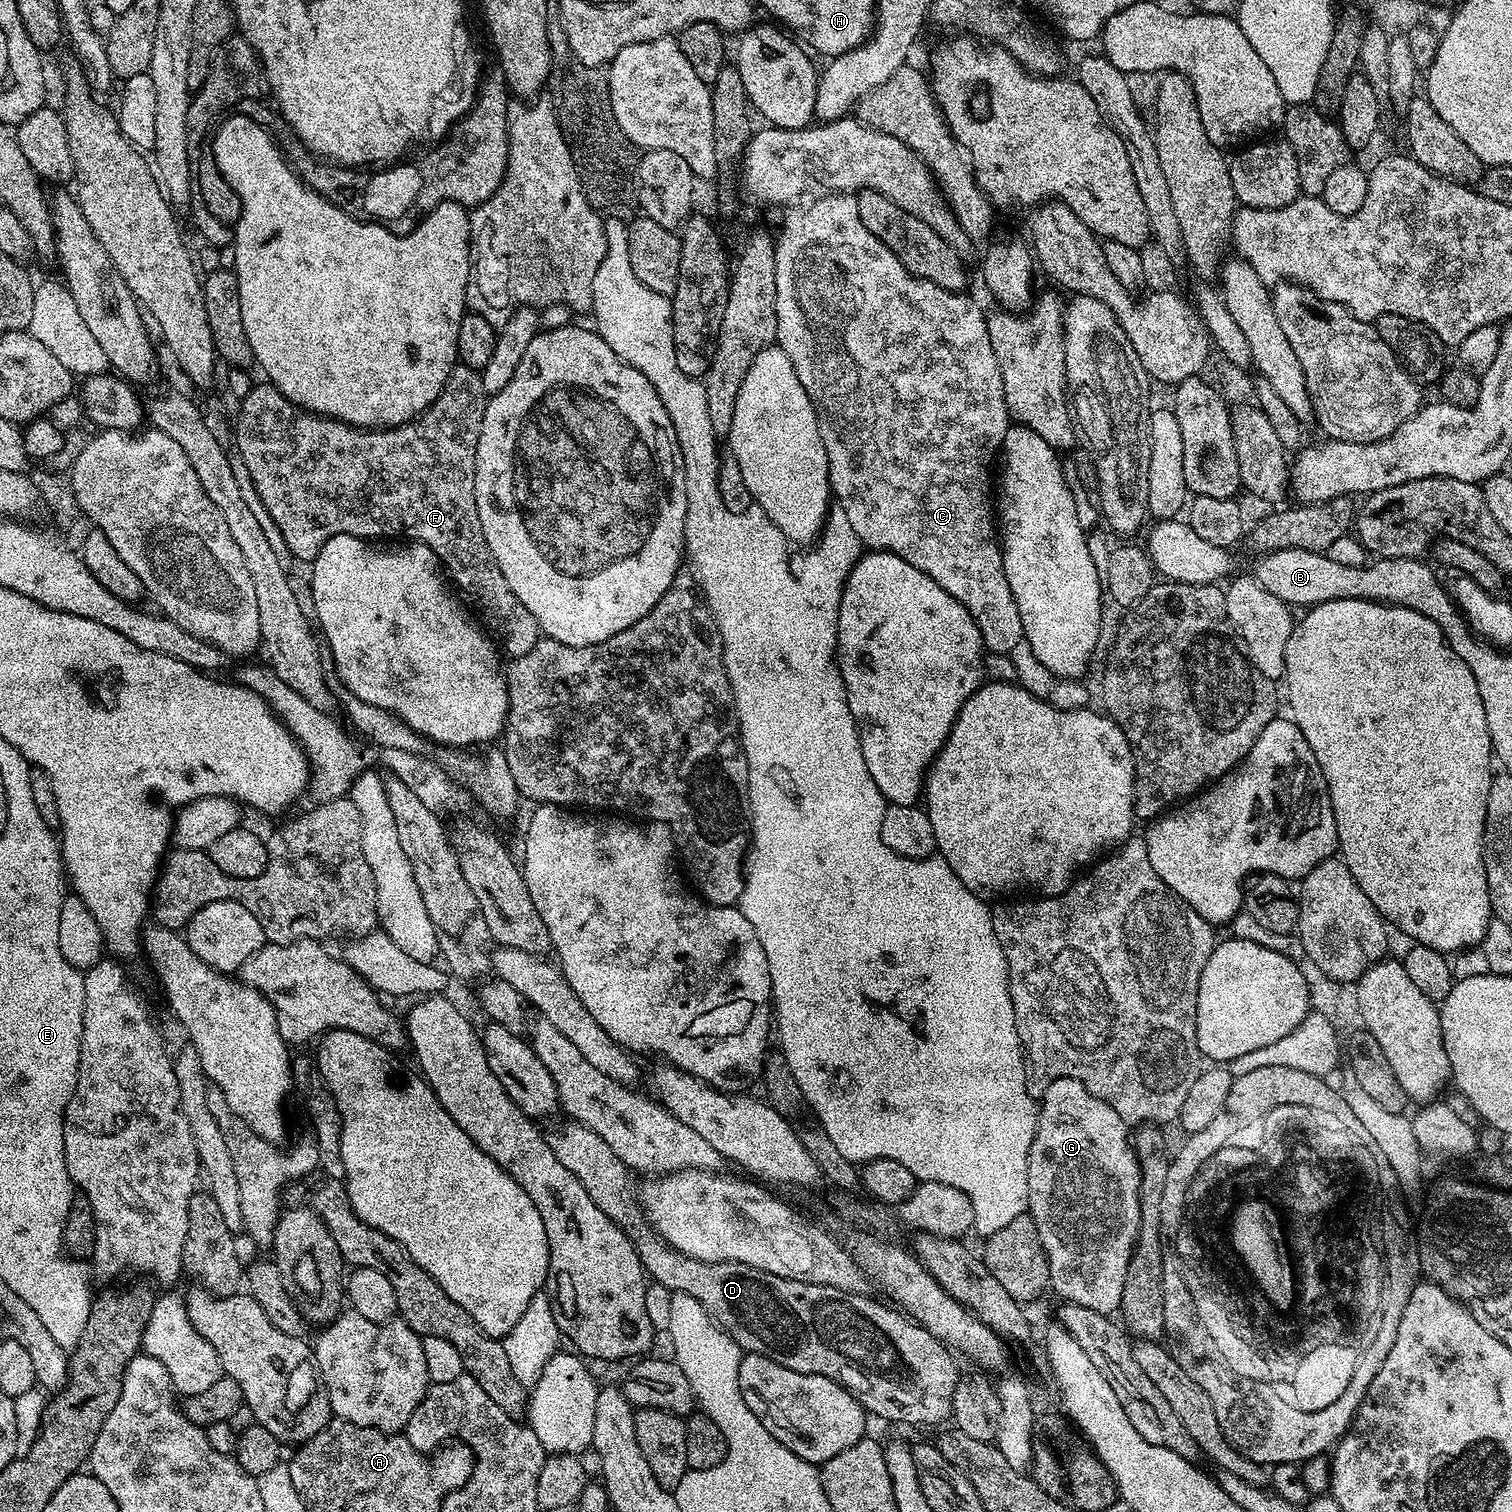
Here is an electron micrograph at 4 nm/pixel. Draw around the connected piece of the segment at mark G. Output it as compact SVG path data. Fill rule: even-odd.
M1073 1076L1058 1078L1044 1091L1044 1095L1039 1101L1036 1133L1030 1142L1026 1174L1028 1175L1026 1212L1032 1217L1034 1226L1038 1230L1040 1245L1046 1254L1048 1283L1051 1291L1056 1291L1061 1296L1059 1298L1061 1301L1084 1306L1086 1310L1098 1310L1105 1314L1115 1313L1120 1307L1122 1286L1126 1282L1126 1266L1130 1264L1132 1247L1136 1245L1136 1235L1140 1229L1140 1163L1136 1161L1136 1152L1132 1149L1129 1125L1120 1117L1118 1110L1114 1110L1114 1106L1102 1102L1102 1098L1094 1098L1094 1094L1090 1094L1090 1090L1086 1090L1086 1086L1081 1080L1075 1080Z

